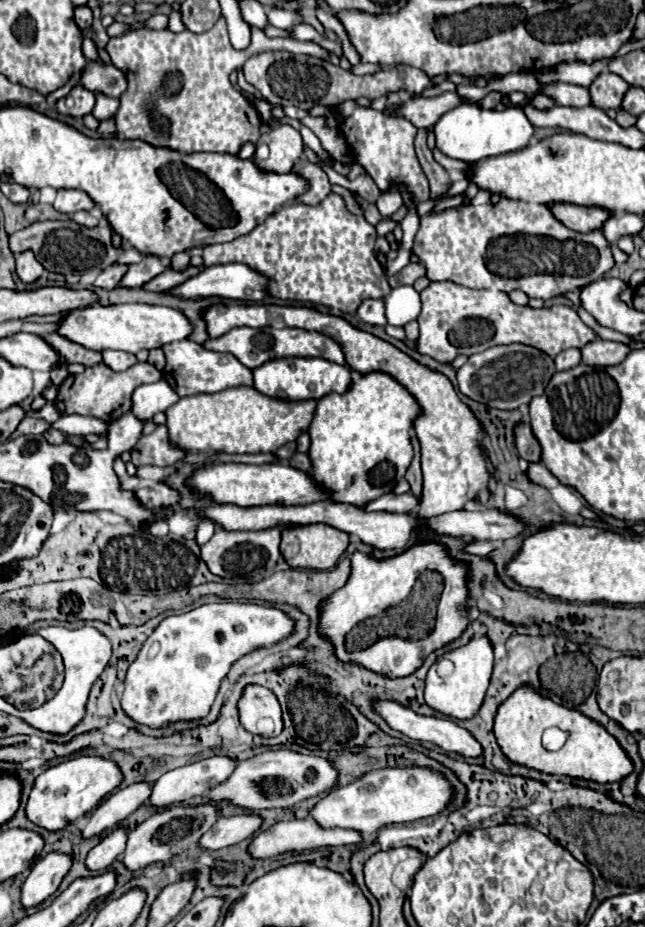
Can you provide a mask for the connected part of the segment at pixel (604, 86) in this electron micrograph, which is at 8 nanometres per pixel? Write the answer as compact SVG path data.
M604 69L588 87L590 91L590 103L594 107L600 109L618 109L626 91L628 91L628 83L624 83L624 79L620 79L620 75L610 73L608 69Z

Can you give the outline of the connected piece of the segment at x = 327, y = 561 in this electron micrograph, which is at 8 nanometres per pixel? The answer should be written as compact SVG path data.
M310 523L282 529L280 551L290 567L334 567L348 547L348 535L326 523Z

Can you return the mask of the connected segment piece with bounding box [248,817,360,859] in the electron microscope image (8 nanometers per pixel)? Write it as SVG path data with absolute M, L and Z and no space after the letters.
M310 817L306 819L296 819L296 821L282 821L276 823L272 827L268 827L266 831L258 833L256 837L252 837L250 845L248 845L248 853L254 859L268 859L280 853L288 853L288 851L308 851L308 849L316 849L316 847L338 847L338 845L352 845L352 843L360 843L360 835L356 831L350 829L322 829L318 827L318 823Z

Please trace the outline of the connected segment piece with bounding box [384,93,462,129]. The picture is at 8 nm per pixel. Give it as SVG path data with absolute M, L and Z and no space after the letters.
M442 93L436 97L410 95L402 105L388 105L384 113L388 117L404 117L414 127L430 129L446 111L458 107L462 99L456 93Z

